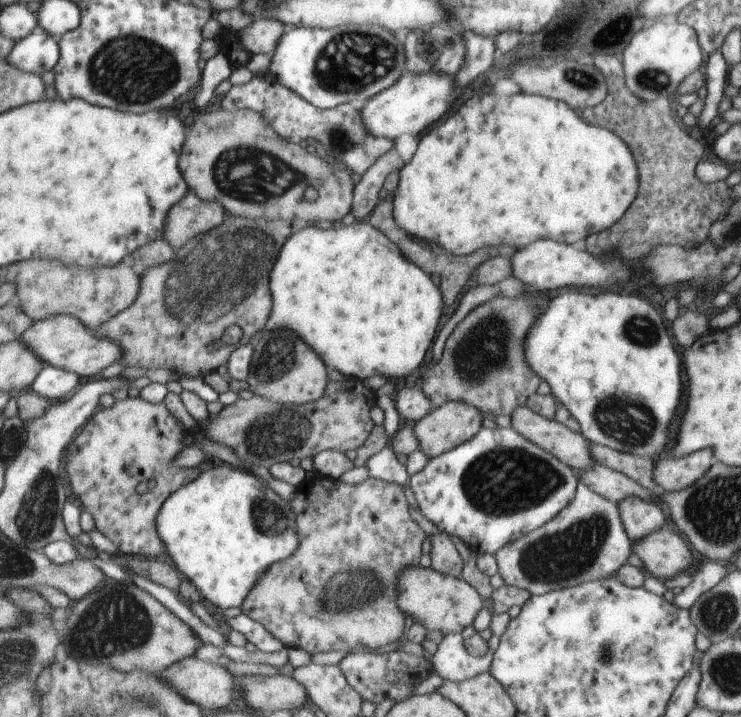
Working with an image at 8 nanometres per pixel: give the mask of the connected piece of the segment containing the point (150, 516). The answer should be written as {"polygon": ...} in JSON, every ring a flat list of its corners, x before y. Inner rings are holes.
{"polygon":[[128,397,126,400,116,401,111,408,99,408,67,446,67,464,63,466,63,474,73,488,74,495,80,497,80,504,93,516,96,529,109,538,125,556,139,556,139,558,168,556,167,546,157,533,160,504,201,474,196,466,193,468,174,466,174,460,185,448,184,439,188,434,164,402,153,404,141,397],[142,480,146,482,156,480,160,488,154,487,154,492,158,492,160,496,140,496,136,486]]}

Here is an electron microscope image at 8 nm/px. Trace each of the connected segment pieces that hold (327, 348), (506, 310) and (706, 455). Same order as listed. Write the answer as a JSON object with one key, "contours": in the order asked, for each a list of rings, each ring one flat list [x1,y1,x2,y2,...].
{"contours":[[[366,220,328,230,307,226,295,231,270,270,274,310,262,331,292,328,304,336,302,340,306,340,327,368,334,368,346,377,362,381,370,376,406,378,426,360,426,350,434,342,444,310,440,286,416,264,406,260,402,250]],[[495,297,493,300,475,307,454,328,452,336,446,342,444,358,434,370,428,366,428,372,418,380,417,386,432,402,433,409,443,406,447,401,461,401,475,405,484,415,494,414,511,416,517,409,525,407,529,397,532,397,540,386,539,375,527,364,524,352,526,332,539,320,541,310,524,297]],[[706,448,684,457,664,454,655,462,654,482,664,491,682,491,704,476,716,460,713,450]]]}

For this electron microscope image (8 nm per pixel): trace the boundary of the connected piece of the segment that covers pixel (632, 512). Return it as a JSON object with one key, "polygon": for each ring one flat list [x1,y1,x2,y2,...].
{"polygon":[[629,497,618,504,624,529,632,543,642,541,652,532,661,530,666,524,660,506,652,501]]}

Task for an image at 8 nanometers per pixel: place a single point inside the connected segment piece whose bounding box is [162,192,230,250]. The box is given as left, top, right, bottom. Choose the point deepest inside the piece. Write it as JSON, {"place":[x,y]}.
{"place":[191,217]}

